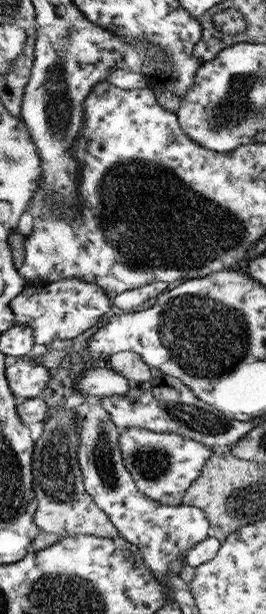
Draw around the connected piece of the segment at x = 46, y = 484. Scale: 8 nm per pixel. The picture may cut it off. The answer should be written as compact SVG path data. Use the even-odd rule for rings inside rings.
M59 407L59 411L48 417L45 431L35 449L35 492L39 509L36 523L49 533L58 533L59 539L76 535L95 535L115 538L119 531L112 525L91 495L85 490L83 469L79 465L80 431L75 411Z

